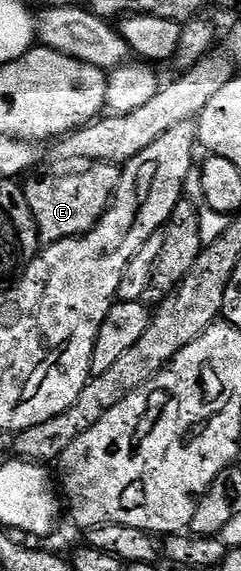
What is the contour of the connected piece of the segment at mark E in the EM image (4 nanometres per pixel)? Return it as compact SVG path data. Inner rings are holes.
M95 162L78 169L86 170L78 170L75 174L35 173L30 176L35 178L25 179L26 199L38 229L39 243L49 244L65 238L79 238L82 234L87 234L98 219L104 216L104 212L110 209L114 193L120 184L121 169L112 162Z

